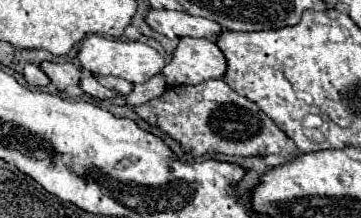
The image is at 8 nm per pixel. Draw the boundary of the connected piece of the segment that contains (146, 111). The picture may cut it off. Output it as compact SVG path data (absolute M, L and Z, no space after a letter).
M206 80L196 86L168 86L160 98L136 106L134 112L144 120L156 114L156 124L194 156L202 156L210 150L232 156L296 152L292 138L288 138L252 100L236 94L224 80Z

